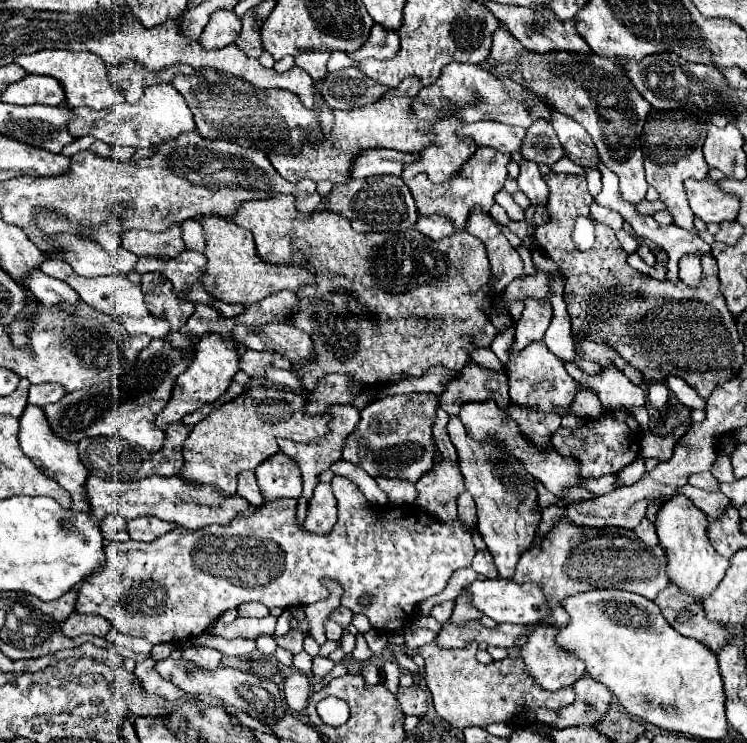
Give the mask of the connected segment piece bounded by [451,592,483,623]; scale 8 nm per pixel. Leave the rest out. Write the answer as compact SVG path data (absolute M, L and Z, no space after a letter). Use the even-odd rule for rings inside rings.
M464 592L457 597L451 617L453 623L465 623L465 621L481 619L482 616L483 613L472 606L468 593Z

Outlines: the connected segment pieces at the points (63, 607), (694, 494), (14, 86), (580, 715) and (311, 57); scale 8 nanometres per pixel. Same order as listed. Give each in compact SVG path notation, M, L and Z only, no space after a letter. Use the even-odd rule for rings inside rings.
M77 587L75 589L71 589L71 591L67 591L67 595L65 597L59 597L57 601L49 601L49 603L45 603L45 601L39 601L37 597L27 597L37 609L41 609L43 613L47 613L47 615L51 615L57 623L63 623L65 621L65 617L67 615L71 615L73 611L75 611L75 599L77 599Z
M689 483L683 485L683 487L679 487L677 493L690 498L695 506L711 517L717 517L723 514L731 501L720 492L706 492L689 485Z
M27 75L23 81L11 83L1 97L3 103L13 105L61 105L65 101L63 85L55 77L47 75Z
M581 677L575 683L575 701L561 707L557 713L549 709L535 709L535 719L553 727L573 727L573 725L593 725L597 723L609 707L609 691L589 677Z
M303 53L295 57L295 65L307 71L317 81L327 75L327 67L325 67L327 59L329 59L329 53Z

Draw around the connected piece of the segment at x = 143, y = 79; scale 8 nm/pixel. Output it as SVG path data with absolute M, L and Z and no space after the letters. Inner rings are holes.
M127 59L123 63L109 67L109 79L115 85L115 89L125 97L127 103L135 103L139 101L147 85L163 83L163 81L169 83L177 73L193 73L193 71L195 69L189 65L171 65L161 71L151 71L141 63Z

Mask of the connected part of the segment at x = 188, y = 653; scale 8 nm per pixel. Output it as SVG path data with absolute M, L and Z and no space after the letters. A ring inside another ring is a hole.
M187 647L181 651L185 659L197 663L203 669L215 669L221 665L222 654L216 649L209 647Z

